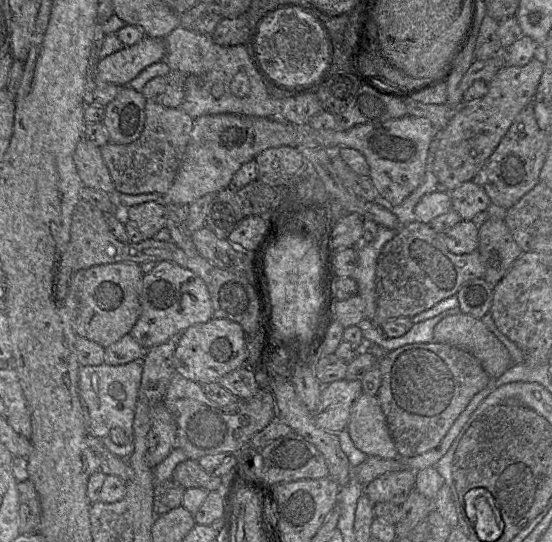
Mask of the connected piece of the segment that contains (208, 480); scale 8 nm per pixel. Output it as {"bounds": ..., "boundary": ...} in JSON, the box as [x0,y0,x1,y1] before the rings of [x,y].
{"bounds":[172,459,223,492],"boundary":[[[194,459],[179,463],[172,473],[172,480],[185,489],[202,488],[208,492],[219,490],[223,484],[221,477],[207,473]]]}

